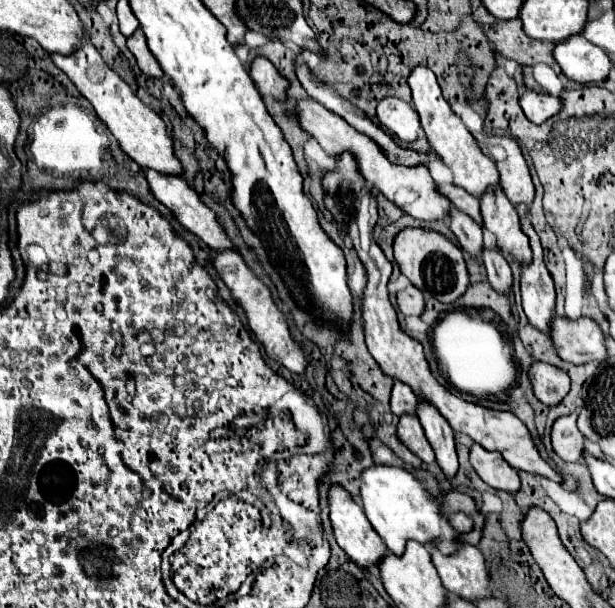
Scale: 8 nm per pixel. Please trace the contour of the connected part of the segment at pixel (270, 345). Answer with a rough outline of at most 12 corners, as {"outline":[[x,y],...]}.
{"outline":[[237,252],[213,254],[267,356],[305,374],[271,290]]}

